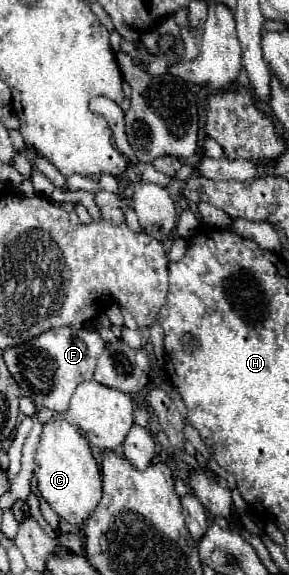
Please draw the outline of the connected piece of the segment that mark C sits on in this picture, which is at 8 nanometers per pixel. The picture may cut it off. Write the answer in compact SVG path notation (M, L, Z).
M63 418L43 424L39 446L35 450L35 478L41 496L65 522L83 524L101 500L101 474L97 460L91 454L89 442Z

